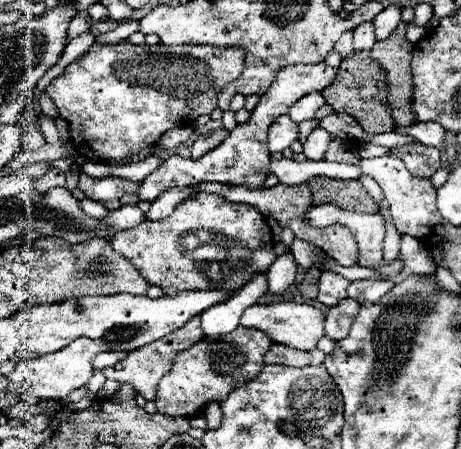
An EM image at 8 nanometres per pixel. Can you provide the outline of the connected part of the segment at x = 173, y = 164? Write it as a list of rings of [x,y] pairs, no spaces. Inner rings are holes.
[[[316,63],[316,65],[288,65],[284,67],[278,75],[276,81],[268,87],[266,95],[260,97],[260,103],[252,111],[252,117],[244,125],[236,125],[230,135],[226,137],[224,143],[220,143],[216,149],[208,151],[200,159],[182,159],[178,155],[168,157],[154,173],[150,173],[142,183],[138,197],[144,201],[154,201],[160,193],[172,189],[172,187],[182,187],[182,185],[198,185],[204,181],[218,181],[218,183],[234,183],[234,185],[244,185],[248,189],[262,189],[266,175],[266,165],[270,161],[270,153],[266,149],[266,135],[268,127],[274,123],[278,115],[288,113],[288,109],[302,99],[308,93],[322,91],[326,89],[334,79],[336,79],[336,67],[330,67],[326,63]]]

